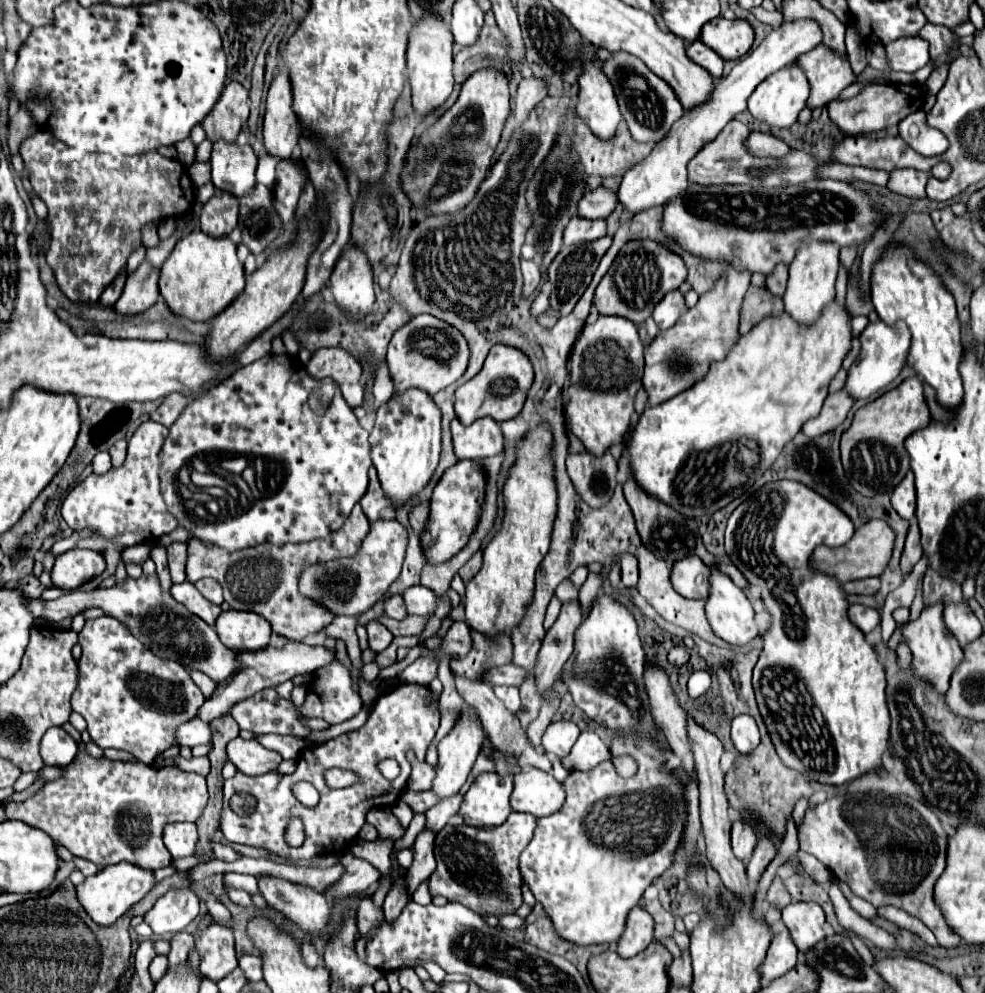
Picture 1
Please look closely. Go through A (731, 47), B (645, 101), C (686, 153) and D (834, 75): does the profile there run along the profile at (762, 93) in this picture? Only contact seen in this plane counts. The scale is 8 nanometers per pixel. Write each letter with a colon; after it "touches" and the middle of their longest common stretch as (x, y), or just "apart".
A: apart
B: apart
C: touches (762, 81)
D: touches (807, 80)

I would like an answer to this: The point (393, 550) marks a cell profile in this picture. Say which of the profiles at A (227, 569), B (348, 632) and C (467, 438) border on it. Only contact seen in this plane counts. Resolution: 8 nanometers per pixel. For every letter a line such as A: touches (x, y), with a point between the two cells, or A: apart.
A: touches (325, 561)
B: touches (346, 615)
C: apart

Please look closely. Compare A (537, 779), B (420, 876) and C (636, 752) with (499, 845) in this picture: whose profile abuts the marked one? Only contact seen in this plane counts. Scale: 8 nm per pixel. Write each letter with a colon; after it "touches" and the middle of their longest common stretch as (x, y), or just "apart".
A: touches (524, 812)
B: touches (433, 856)
C: touches (524, 849)

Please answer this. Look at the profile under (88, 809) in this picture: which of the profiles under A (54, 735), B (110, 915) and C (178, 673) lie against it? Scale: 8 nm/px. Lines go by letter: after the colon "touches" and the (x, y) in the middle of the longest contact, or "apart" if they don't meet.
A: touches (74, 756)
B: touches (130, 863)
C: touches (143, 762)

